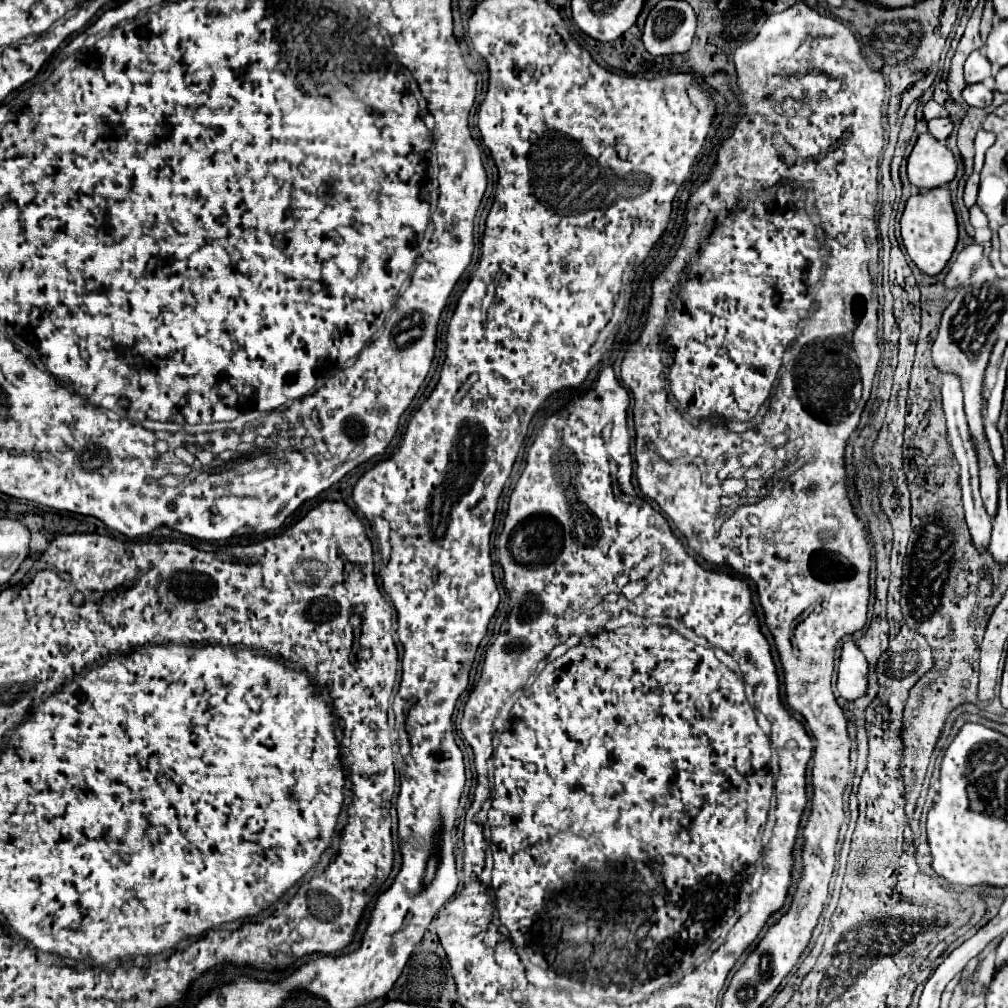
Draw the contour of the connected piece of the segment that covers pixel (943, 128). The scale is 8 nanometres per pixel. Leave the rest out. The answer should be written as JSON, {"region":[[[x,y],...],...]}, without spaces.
{"region":[[[934,118],[934,120],[930,120],[930,122],[928,122],[928,132],[930,132],[936,140],[944,142],[944,140],[950,136],[950,132],[952,132],[952,122],[950,122],[950,118]]]}

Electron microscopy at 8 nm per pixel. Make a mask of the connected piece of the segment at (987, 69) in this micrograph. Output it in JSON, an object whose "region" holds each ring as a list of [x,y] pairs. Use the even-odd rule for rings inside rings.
{"region":[[[974,50],[964,64],[966,82],[974,84],[974,82],[982,82],[990,76],[992,76],[992,64],[986,60],[986,56],[980,50]]]}

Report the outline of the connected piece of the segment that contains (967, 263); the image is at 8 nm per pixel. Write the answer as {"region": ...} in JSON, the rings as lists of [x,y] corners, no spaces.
{"region":[[[972,244],[972,246],[966,246],[956,262],[950,266],[946,278],[944,278],[944,288],[946,290],[958,290],[960,284],[964,284],[968,278],[970,278],[970,272],[972,272],[972,266],[976,262],[982,260],[982,246],[980,244]]]}

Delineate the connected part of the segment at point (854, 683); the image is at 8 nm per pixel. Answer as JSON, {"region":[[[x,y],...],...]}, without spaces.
{"region":[[[846,640],[842,644],[838,662],[838,680],[836,680],[840,696],[850,702],[858,696],[864,696],[868,684],[866,680],[868,680],[868,662],[856,644],[852,640]]]}

